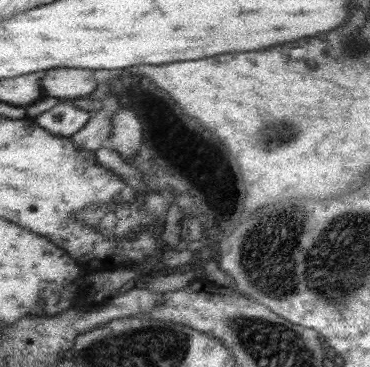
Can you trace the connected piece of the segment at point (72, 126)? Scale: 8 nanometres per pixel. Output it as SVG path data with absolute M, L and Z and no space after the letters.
M70 101L56 103L35 117L38 127L60 137L71 137L88 121L88 112L72 105Z

